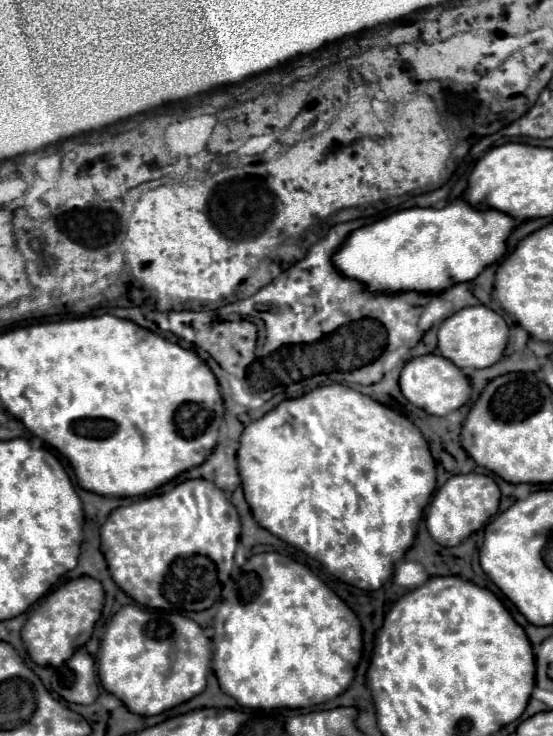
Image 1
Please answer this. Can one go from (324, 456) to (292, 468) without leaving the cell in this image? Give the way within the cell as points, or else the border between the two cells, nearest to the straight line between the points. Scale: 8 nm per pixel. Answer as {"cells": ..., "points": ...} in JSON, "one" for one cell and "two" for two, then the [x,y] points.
{"cells":"one","points":[[305,463],[294,464]]}

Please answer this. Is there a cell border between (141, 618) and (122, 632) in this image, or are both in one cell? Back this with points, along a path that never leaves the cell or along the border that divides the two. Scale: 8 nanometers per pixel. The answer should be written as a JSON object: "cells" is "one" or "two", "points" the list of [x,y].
{"cells":"one","points":[[128,618],[122,630]]}

